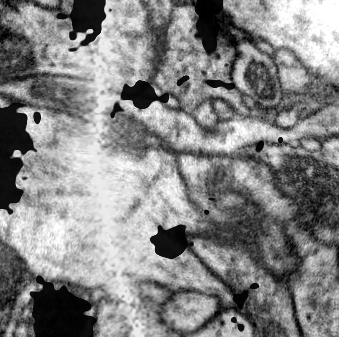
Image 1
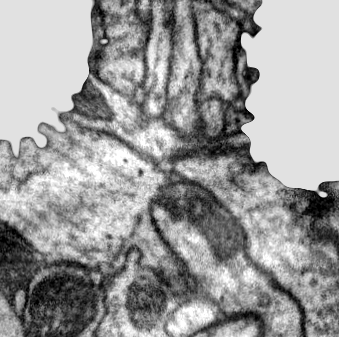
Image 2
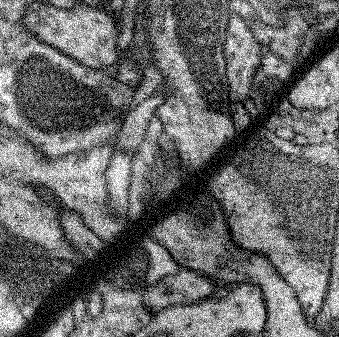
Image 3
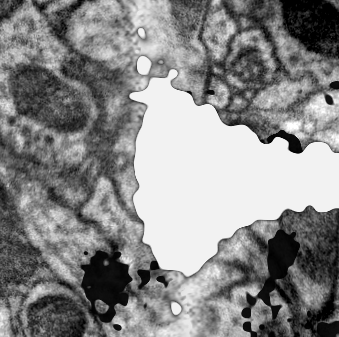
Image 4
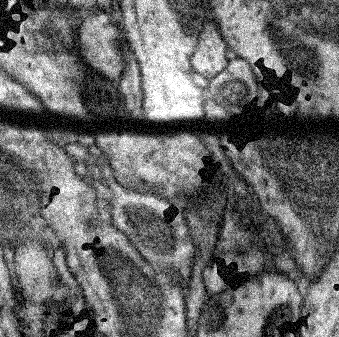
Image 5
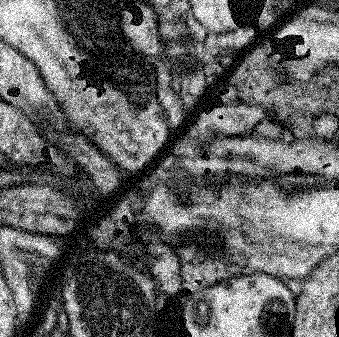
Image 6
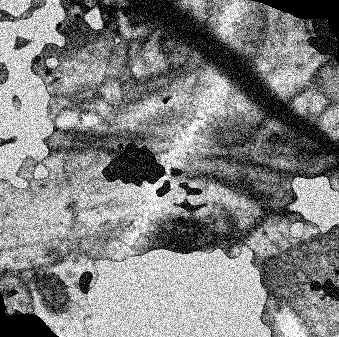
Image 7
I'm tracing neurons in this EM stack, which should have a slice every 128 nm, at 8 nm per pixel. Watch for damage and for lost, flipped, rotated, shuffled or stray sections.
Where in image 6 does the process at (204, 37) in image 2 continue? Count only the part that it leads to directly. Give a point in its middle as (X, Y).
(213, 2)

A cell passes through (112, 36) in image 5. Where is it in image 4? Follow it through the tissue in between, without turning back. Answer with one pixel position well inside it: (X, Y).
(94, 28)

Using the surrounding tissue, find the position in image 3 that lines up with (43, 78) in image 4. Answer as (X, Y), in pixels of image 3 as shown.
(48, 76)

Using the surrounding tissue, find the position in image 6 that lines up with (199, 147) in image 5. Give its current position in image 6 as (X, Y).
(178, 160)

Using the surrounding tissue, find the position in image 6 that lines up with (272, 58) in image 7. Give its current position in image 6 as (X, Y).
(48, 26)

